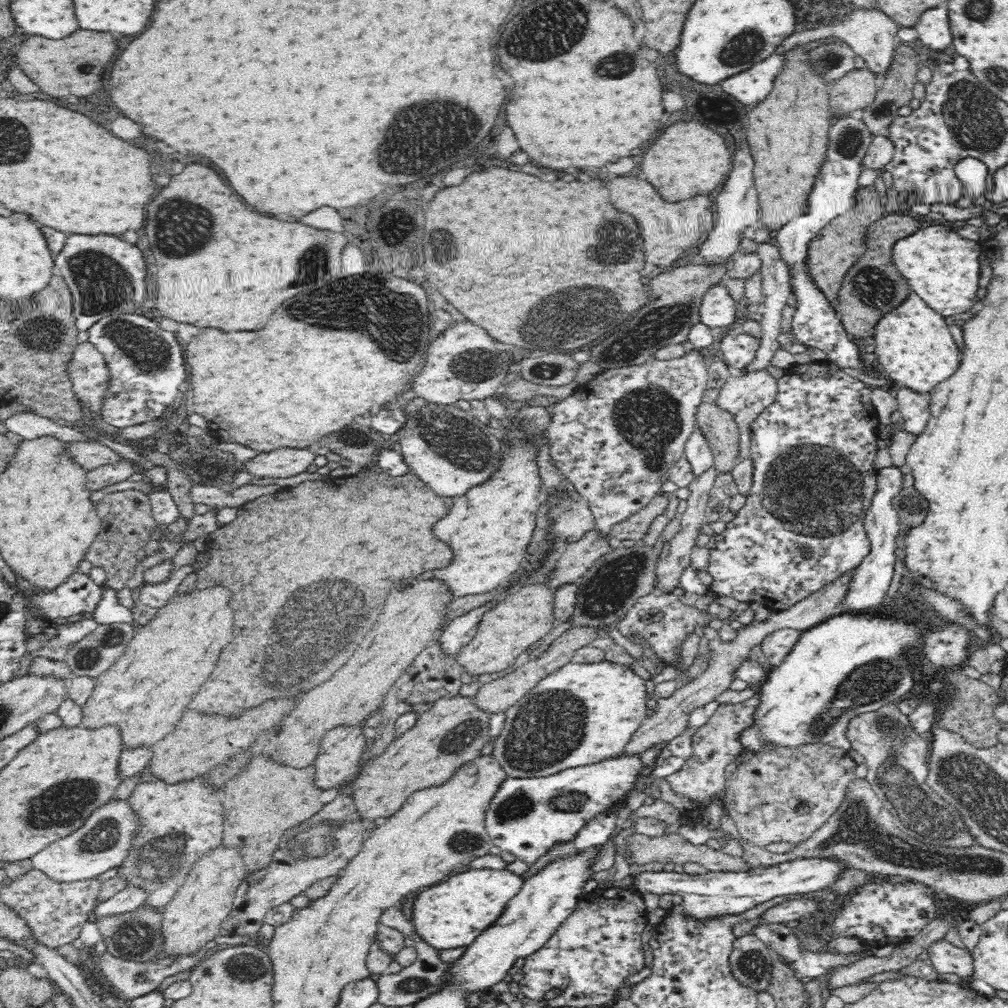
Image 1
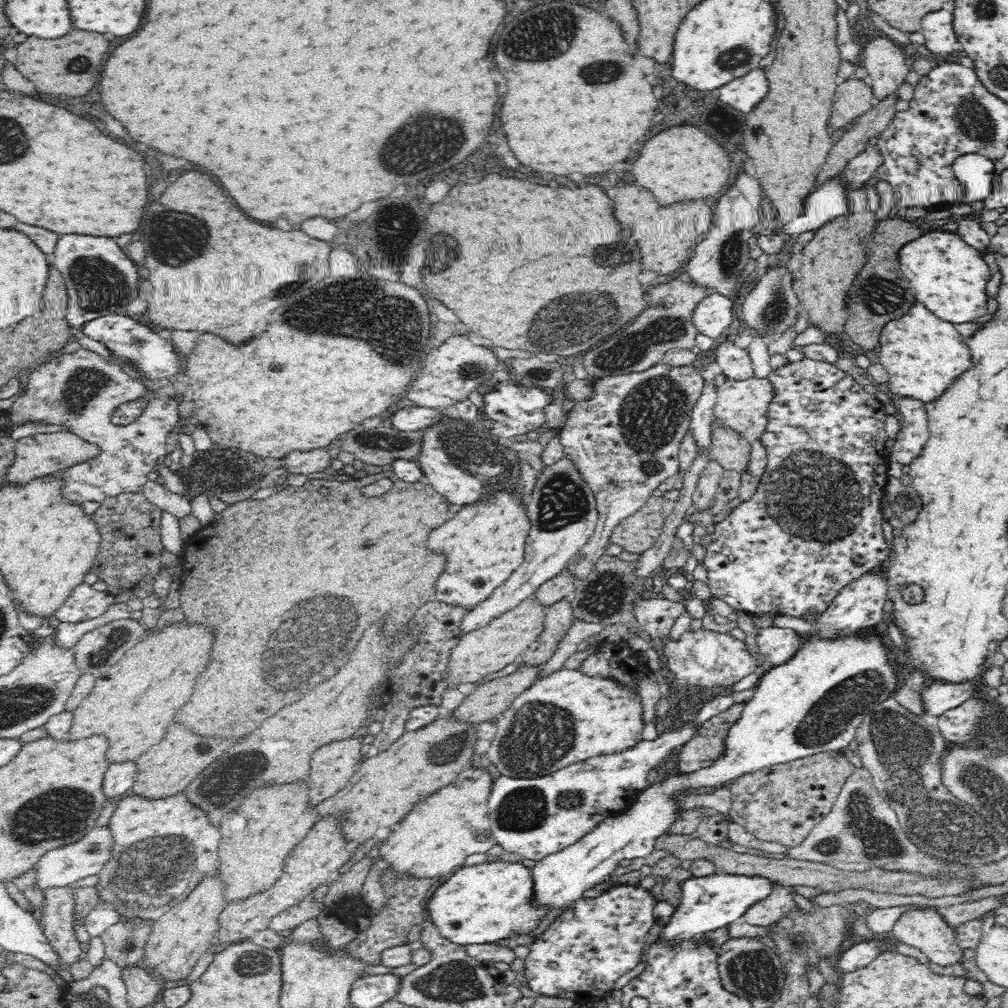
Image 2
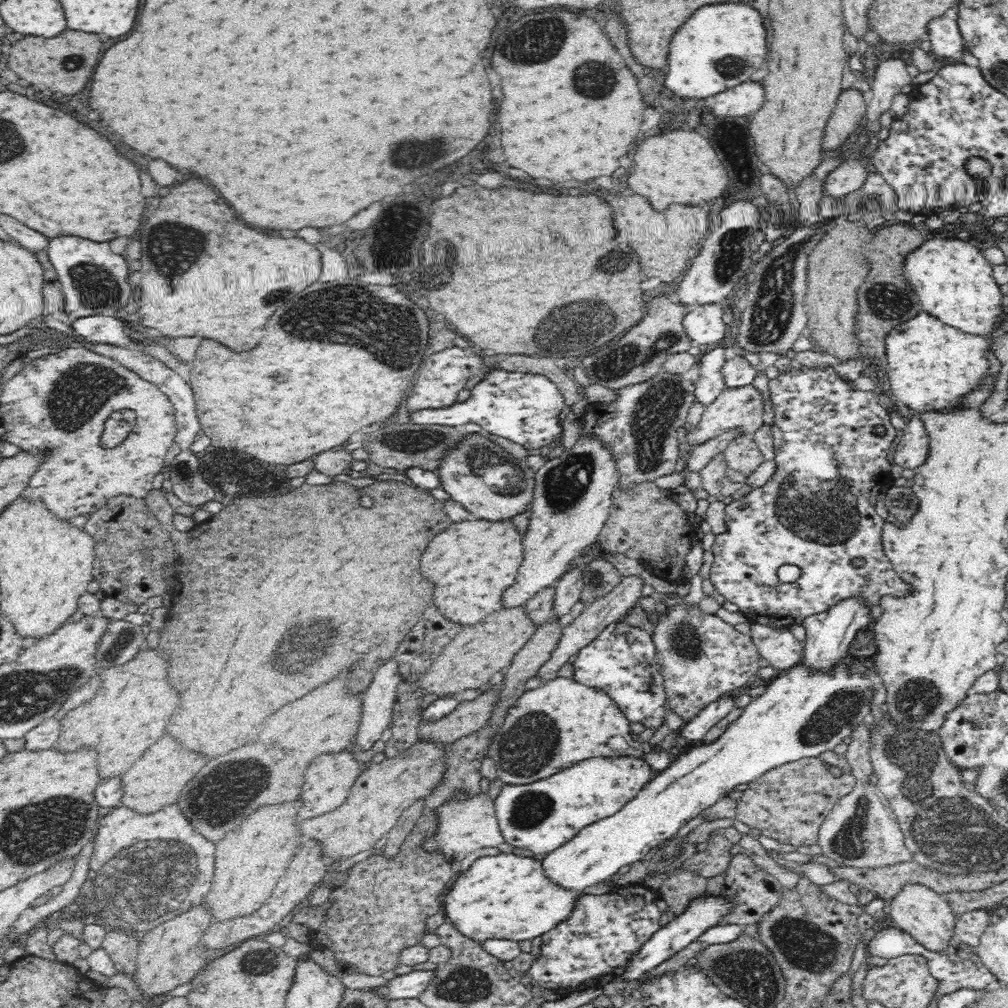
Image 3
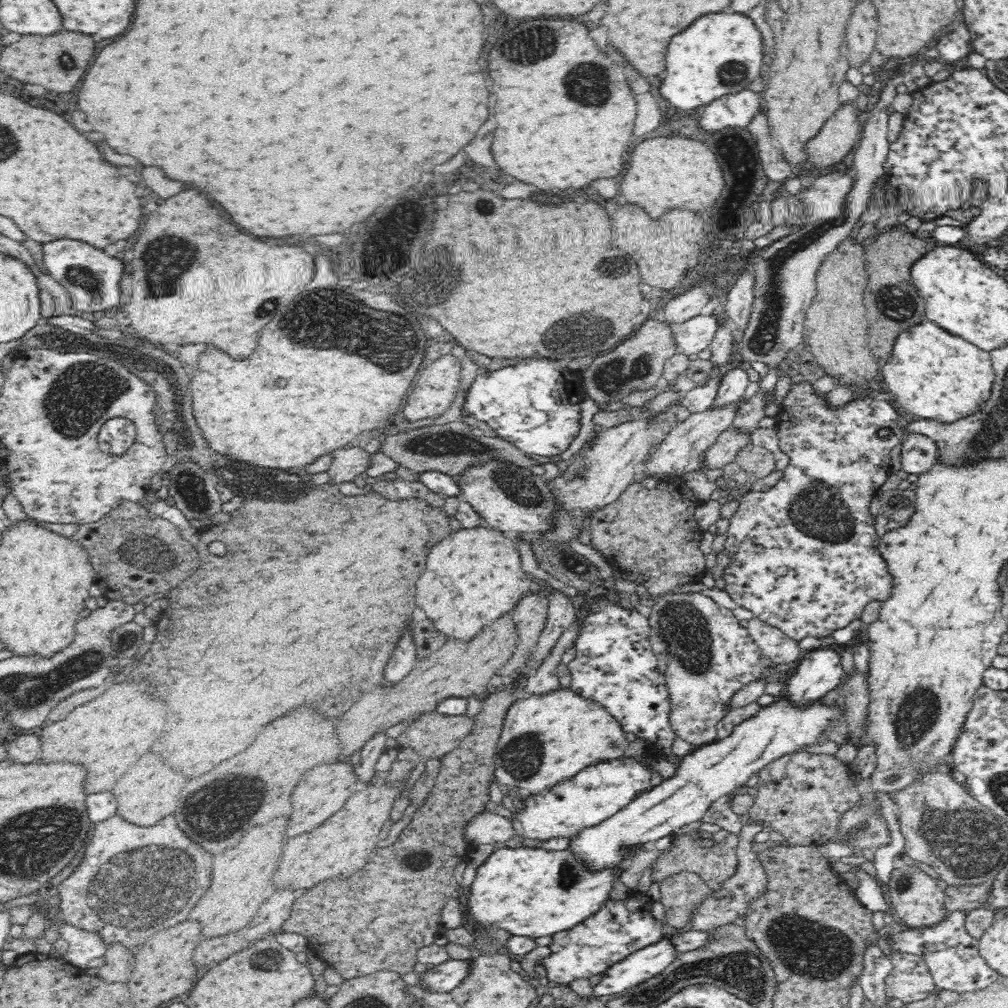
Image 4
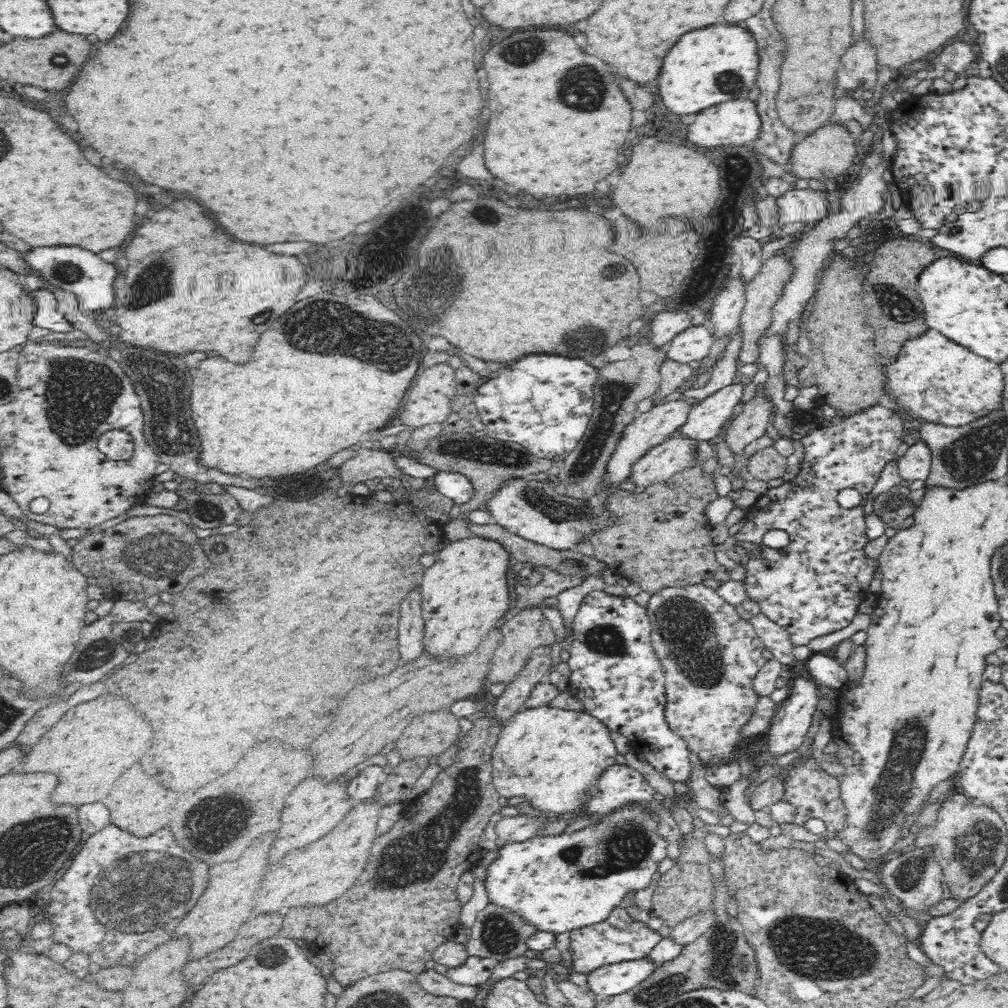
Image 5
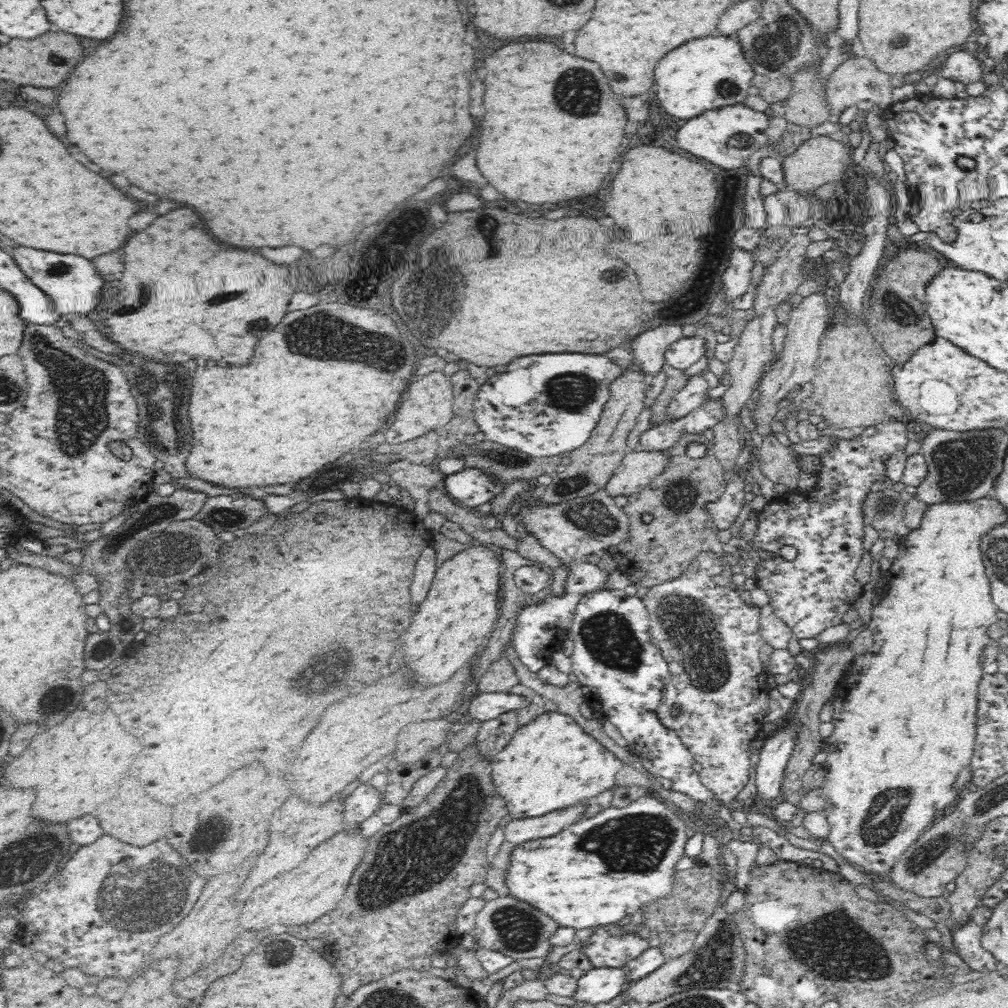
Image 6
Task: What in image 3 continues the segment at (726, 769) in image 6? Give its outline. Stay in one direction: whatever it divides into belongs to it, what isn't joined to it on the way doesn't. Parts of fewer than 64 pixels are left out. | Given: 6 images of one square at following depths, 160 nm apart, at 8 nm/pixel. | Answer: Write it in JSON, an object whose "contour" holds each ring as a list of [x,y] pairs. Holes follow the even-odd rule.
{"contour":[[[681,598],[678,604],[657,609],[652,620],[654,630],[652,630],[651,640],[656,646],[656,662],[664,677],[668,707],[676,716],[682,718],[684,725],[694,720],[708,704],[718,700],[720,696],[746,686],[760,670],[761,654],[753,644],[751,636],[738,632],[732,624],[724,622],[716,613],[704,612],[699,603],[688,606],[684,604],[684,598]]]}

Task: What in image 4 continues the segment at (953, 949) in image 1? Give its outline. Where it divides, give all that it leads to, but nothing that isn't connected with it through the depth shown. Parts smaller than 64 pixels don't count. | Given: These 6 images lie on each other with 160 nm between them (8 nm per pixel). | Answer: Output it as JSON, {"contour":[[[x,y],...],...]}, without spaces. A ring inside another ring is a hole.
{"contour":[[[896,863],[886,884],[888,900],[890,900],[890,905],[895,911],[895,916],[908,928],[938,924],[949,913],[944,908],[945,892],[920,867],[914,866],[914,864],[912,866],[902,866]]]}

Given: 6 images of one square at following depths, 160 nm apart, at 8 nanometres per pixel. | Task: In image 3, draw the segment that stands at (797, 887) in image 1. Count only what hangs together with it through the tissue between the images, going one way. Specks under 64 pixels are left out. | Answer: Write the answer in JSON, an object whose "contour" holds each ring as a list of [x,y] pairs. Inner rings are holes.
{"contour":[[[702,896],[695,899],[691,906],[684,910],[684,914],[674,917],[666,925],[658,929],[637,951],[628,959],[628,964],[624,966],[624,972],[620,974],[620,980],[630,982],[630,980],[642,979],[647,973],[650,973],[662,962],[686,948],[690,942],[703,933],[704,929],[712,925],[720,924],[721,918],[727,913],[727,910],[734,905],[724,901],[722,896]]]}

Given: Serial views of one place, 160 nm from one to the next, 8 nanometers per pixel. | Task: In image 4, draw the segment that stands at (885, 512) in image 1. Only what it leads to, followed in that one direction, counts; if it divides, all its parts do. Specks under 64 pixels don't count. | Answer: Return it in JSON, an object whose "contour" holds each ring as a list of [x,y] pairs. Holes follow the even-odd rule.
{"contour":[[[835,650],[806,651],[798,660],[793,676],[783,685],[792,708],[808,708],[834,690],[844,676],[840,654]]]}

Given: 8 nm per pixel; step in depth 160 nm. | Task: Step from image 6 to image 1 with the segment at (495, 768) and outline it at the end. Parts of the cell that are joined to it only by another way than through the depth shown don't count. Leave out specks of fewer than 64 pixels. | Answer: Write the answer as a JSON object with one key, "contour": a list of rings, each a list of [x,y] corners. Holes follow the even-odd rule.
{"contour":[[[601,661],[599,663],[589,662],[575,662],[568,663],[559,668],[558,670],[552,671],[548,676],[545,676],[535,687],[532,687],[528,694],[525,694],[519,701],[516,701],[514,706],[511,706],[506,712],[506,720],[504,727],[501,730],[498,738],[494,741],[494,748],[492,748],[492,755],[498,761],[500,768],[507,774],[508,777],[514,778],[536,778],[550,776],[556,774],[561,770],[572,768],[575,766],[586,766],[595,762],[607,758],[616,758],[620,754],[624,753],[624,750],[628,747],[632,740],[632,736],[636,734],[636,730],[639,730],[642,726],[642,722],[648,718],[646,715],[646,702],[649,697],[645,691],[645,681],[640,678],[628,667],[612,663],[610,661]]]}

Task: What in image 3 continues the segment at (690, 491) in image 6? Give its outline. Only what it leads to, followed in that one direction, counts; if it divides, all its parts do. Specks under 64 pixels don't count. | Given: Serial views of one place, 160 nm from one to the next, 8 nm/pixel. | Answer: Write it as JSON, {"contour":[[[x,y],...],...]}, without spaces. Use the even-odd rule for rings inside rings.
{"contour":[[[644,481],[630,489],[621,487],[616,493],[597,542],[607,552],[607,557],[620,552],[628,558],[639,559],[658,577],[682,583],[682,580],[686,580],[686,556],[696,540],[694,528],[690,524],[690,514],[684,512],[684,502],[680,502],[680,494],[676,494],[676,490],[660,490],[654,481]]]}

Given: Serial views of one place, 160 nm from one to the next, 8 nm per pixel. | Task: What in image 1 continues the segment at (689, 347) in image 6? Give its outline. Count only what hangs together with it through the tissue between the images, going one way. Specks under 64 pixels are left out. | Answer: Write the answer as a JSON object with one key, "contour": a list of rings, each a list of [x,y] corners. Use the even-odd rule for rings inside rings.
{"contour":[[[722,283],[712,286],[703,296],[699,310],[699,319],[704,326],[714,330],[734,324],[736,302]]]}

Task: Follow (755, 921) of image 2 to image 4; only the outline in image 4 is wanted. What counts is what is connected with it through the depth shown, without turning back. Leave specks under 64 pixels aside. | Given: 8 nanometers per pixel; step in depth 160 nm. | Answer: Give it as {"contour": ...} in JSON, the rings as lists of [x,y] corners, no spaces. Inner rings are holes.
{"contour":[[[751,821],[744,824],[740,835],[738,836],[738,847],[736,849],[737,862],[739,864],[738,873],[734,874],[730,880],[726,880],[718,891],[712,891],[702,903],[694,910],[690,919],[690,930],[700,930],[709,932],[717,926],[732,923],[738,916],[743,916],[746,907],[750,906],[750,902],[755,898],[760,898],[766,890],[766,880],[764,869],[758,863],[757,855],[752,850],[752,842],[755,840],[756,834],[764,830],[765,825],[758,825]]]}

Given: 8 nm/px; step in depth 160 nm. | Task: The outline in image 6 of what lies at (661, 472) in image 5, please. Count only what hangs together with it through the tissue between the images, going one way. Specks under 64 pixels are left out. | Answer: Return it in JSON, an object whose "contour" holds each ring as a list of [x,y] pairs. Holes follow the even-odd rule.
{"contour":[[[629,450],[609,477],[605,489],[608,497],[633,496],[640,493],[649,482],[658,476],[667,463],[667,451],[644,452]]]}

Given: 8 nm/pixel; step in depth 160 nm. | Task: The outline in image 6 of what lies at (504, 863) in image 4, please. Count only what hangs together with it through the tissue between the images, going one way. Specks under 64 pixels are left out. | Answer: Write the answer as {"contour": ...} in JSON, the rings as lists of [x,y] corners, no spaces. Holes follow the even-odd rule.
{"contour":[[[656,795],[638,798],[624,808],[606,808],[595,816],[584,817],[551,838],[538,838],[516,846],[504,875],[508,895],[518,896],[535,908],[546,910],[552,919],[560,922],[560,927],[582,930],[616,925],[622,918],[638,914],[674,891],[676,864],[686,857],[690,839],[688,829],[686,820]]]}

